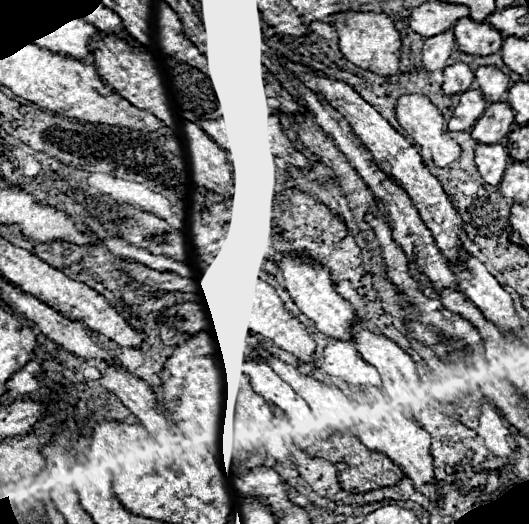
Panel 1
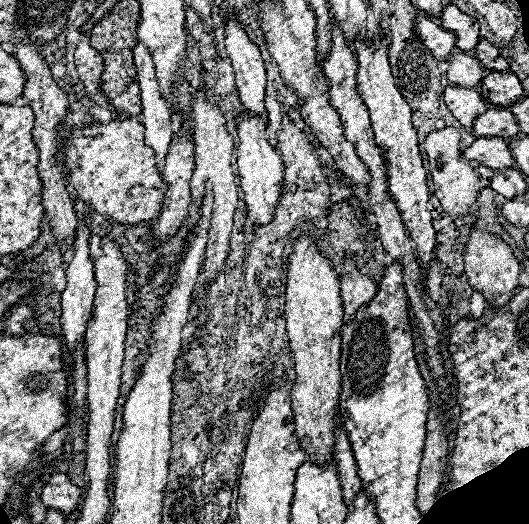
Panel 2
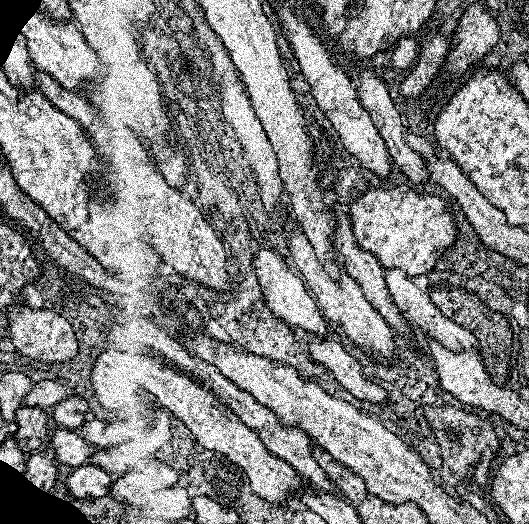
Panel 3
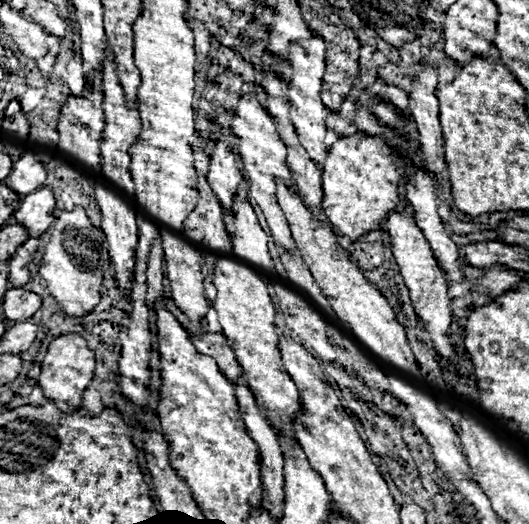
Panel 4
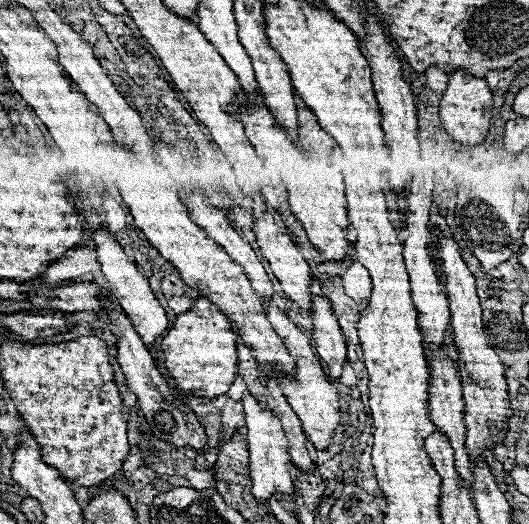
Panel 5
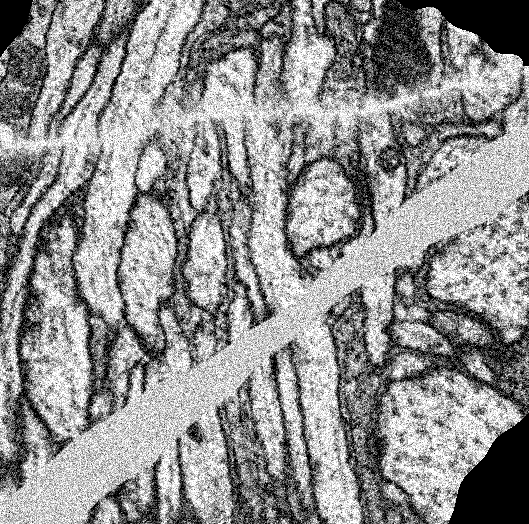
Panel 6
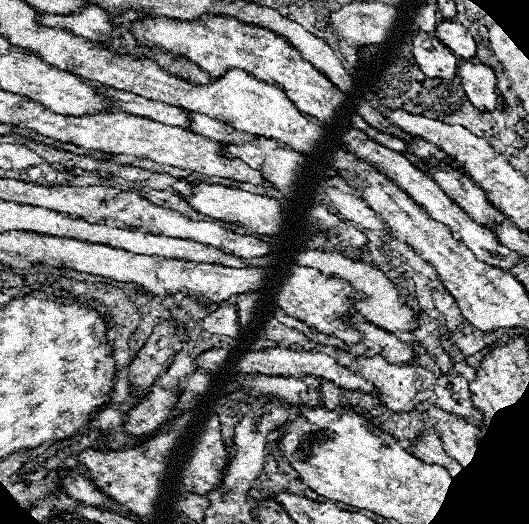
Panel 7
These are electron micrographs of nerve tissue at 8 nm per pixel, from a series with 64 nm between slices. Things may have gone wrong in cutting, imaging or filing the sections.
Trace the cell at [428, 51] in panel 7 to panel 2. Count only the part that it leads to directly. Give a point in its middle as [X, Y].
[439, 42]

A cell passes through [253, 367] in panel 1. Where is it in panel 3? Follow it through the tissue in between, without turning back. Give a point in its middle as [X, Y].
[415, 305]

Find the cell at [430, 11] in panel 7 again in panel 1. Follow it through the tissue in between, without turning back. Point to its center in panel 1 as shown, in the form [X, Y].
[519, 181]

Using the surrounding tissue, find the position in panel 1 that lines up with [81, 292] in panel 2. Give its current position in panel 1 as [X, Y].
[92, 346]

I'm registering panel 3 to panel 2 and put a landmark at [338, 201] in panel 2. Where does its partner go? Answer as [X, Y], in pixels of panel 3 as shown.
[209, 323]

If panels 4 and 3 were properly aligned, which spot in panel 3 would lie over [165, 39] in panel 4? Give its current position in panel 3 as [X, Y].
[405, 474]

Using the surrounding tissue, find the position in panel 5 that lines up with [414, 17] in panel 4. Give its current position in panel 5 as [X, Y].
[166, 521]

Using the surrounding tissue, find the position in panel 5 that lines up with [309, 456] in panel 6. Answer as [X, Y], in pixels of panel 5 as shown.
[114, 142]

